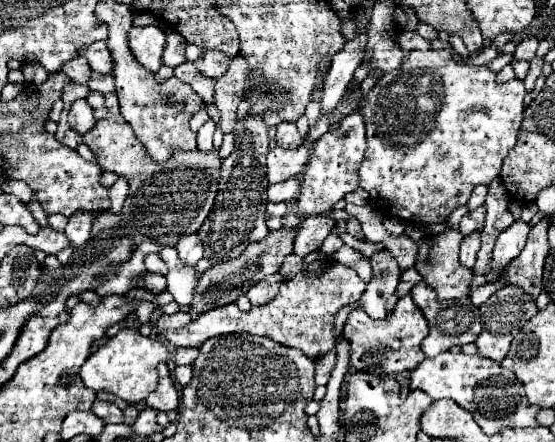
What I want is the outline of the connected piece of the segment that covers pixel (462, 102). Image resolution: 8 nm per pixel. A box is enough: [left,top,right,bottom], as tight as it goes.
[359,51,523,223]

